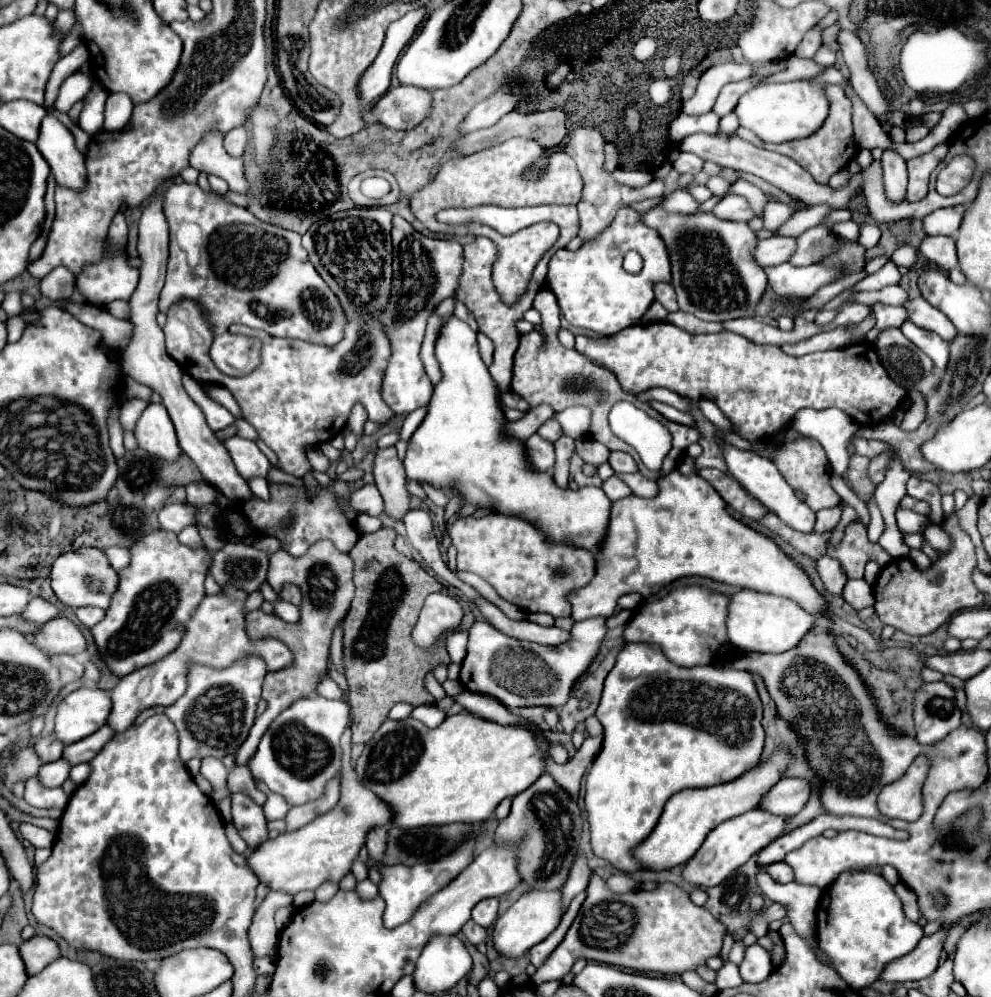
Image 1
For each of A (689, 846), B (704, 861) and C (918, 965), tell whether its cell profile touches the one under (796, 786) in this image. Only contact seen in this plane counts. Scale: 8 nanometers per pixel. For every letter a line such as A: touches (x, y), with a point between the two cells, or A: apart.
A: touches (768, 790)
B: touches (771, 813)
C: apart

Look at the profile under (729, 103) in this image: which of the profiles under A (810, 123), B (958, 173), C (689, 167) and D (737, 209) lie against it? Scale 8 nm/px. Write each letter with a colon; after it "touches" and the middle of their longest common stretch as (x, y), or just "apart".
A: touches (742, 95)
B: apart
C: apart
D: apart

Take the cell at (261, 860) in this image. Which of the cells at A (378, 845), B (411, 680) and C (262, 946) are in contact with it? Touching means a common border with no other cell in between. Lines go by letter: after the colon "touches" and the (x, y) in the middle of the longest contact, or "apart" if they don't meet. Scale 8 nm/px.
A: touches (371, 829)
B: touches (352, 735)
C: touches (283, 892)

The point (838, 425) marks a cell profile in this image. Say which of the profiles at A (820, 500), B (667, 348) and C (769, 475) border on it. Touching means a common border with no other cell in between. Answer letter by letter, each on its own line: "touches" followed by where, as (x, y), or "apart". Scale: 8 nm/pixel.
A: touches (822, 449)
B: touches (827, 408)
C: apart

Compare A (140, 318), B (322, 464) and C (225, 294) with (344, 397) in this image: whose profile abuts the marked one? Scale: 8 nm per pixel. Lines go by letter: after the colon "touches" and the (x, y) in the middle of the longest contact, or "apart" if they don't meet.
A: touches (169, 353)
B: touches (307, 455)
C: touches (283, 337)

